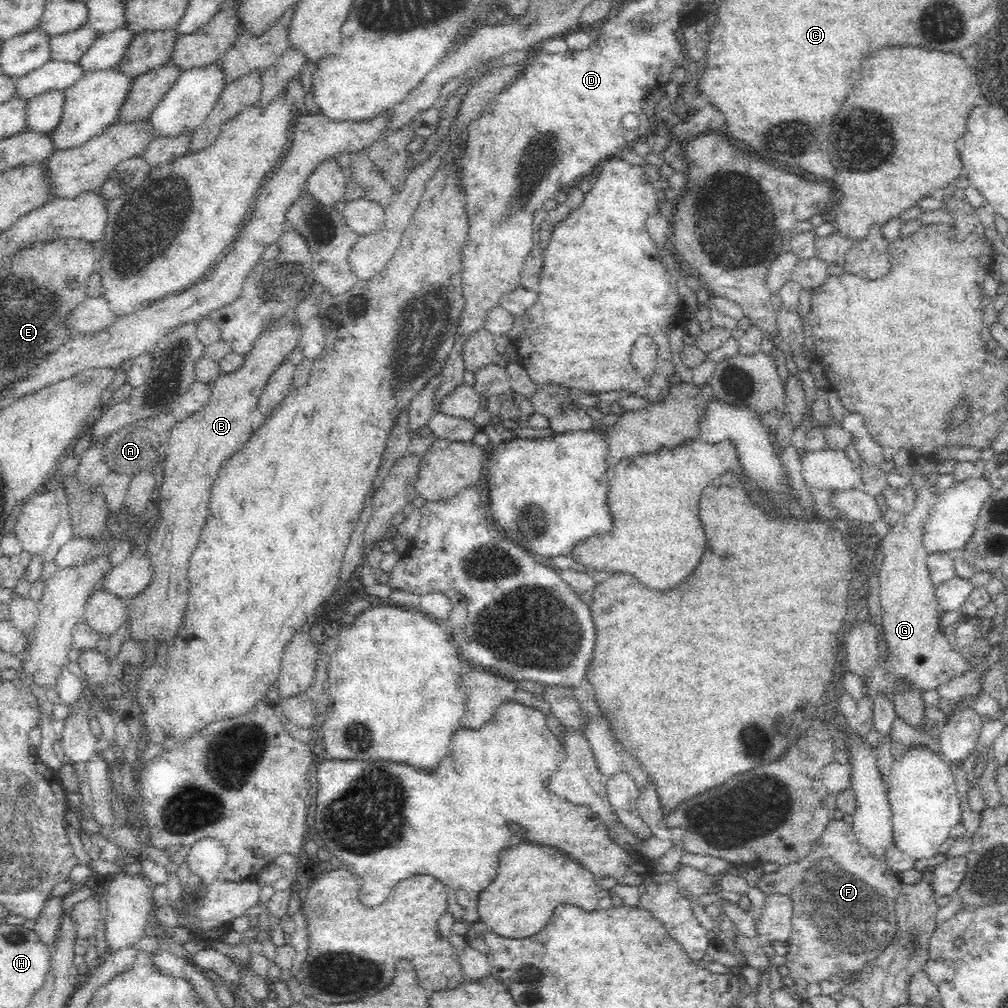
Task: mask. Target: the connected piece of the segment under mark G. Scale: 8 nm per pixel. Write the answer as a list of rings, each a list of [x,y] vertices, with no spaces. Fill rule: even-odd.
[[[934,469],[934,472],[925,475],[925,482],[915,492],[908,514],[902,513],[881,540],[882,562],[877,567],[877,600],[881,625],[879,642],[883,644],[883,651],[878,648],[875,661],[862,676],[864,697],[872,705],[881,696],[893,707],[894,700],[904,694],[938,690],[954,676],[962,676],[966,672],[963,660],[956,650],[952,650],[950,636],[942,626],[945,610],[938,601],[938,585],[932,581],[932,573],[926,563],[929,553],[922,545],[926,521],[940,493],[938,480],[938,470]]]

